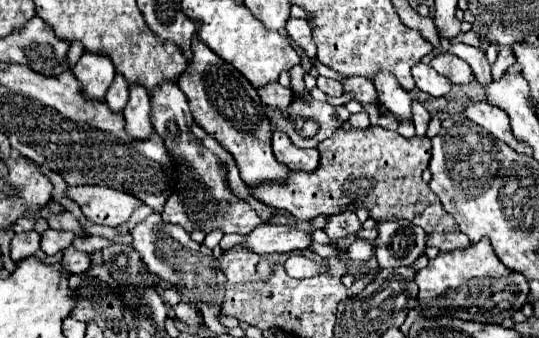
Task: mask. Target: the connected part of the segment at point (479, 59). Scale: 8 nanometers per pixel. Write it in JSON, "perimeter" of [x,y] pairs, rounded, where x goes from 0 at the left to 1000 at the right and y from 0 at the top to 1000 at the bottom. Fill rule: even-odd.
{"perimeter":[[[842,127],[835,139],[835,157],[850,163],[853,175],[861,175],[861,180],[872,186],[872,198],[879,210],[879,228],[883,228],[883,240],[894,257],[902,257],[909,246],[909,234],[913,234],[913,222],[909,222],[909,186],[905,186],[905,175],[902,175],[902,163],[898,163],[894,145],[883,145],[883,139],[872,139],[872,133],[861,133],[861,127]]]}

